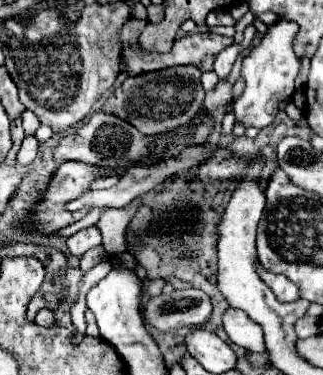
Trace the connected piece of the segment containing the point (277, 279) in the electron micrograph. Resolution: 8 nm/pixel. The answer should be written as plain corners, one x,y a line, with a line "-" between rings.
261,263
257,265
257,275
261,277
263,283
267,283
271,287
271,291
275,293
275,297
283,303
289,303
289,301
297,301
299,299
299,289
293,281
289,281
285,275
275,275
275,273
269,273

